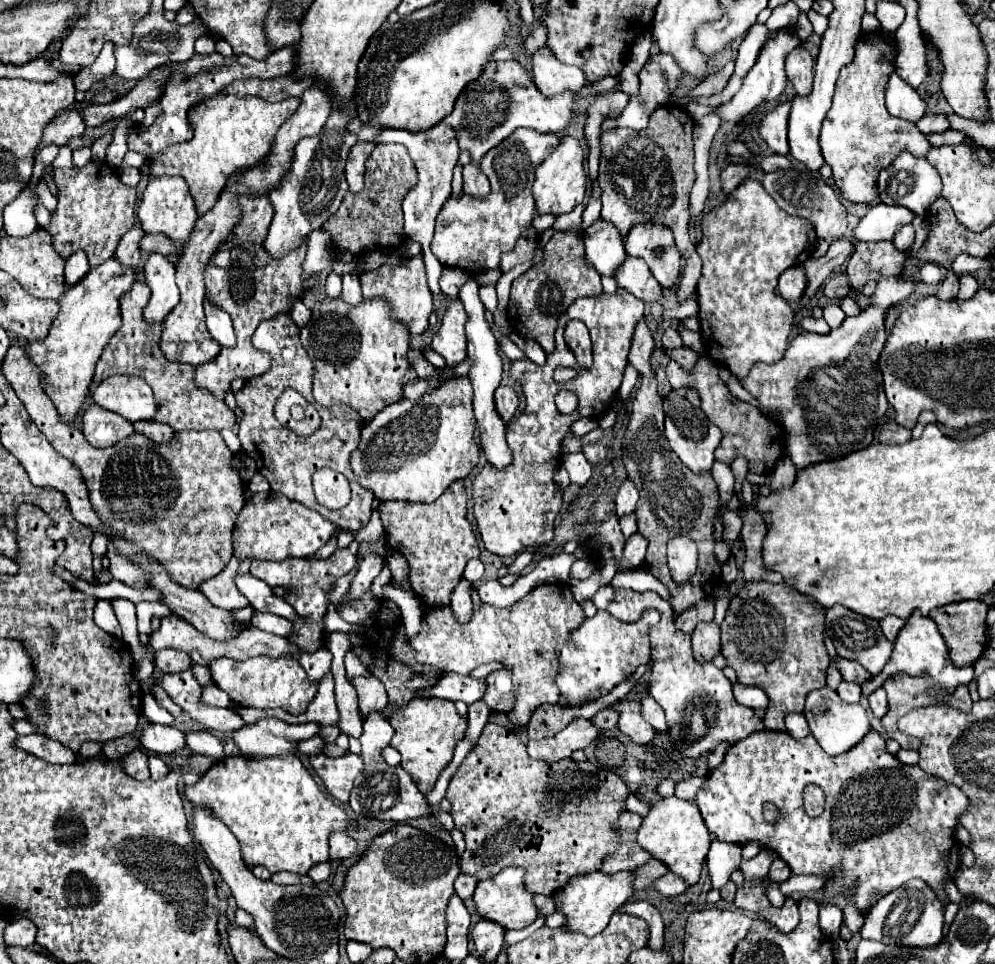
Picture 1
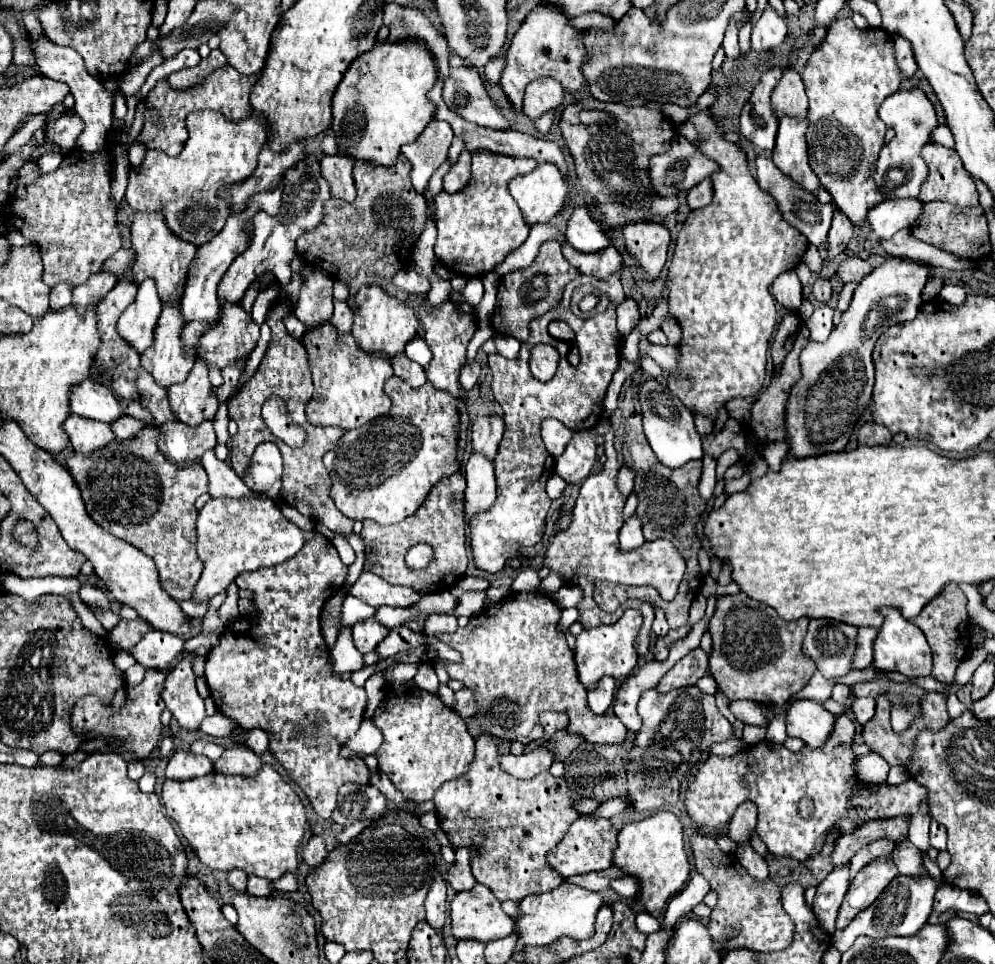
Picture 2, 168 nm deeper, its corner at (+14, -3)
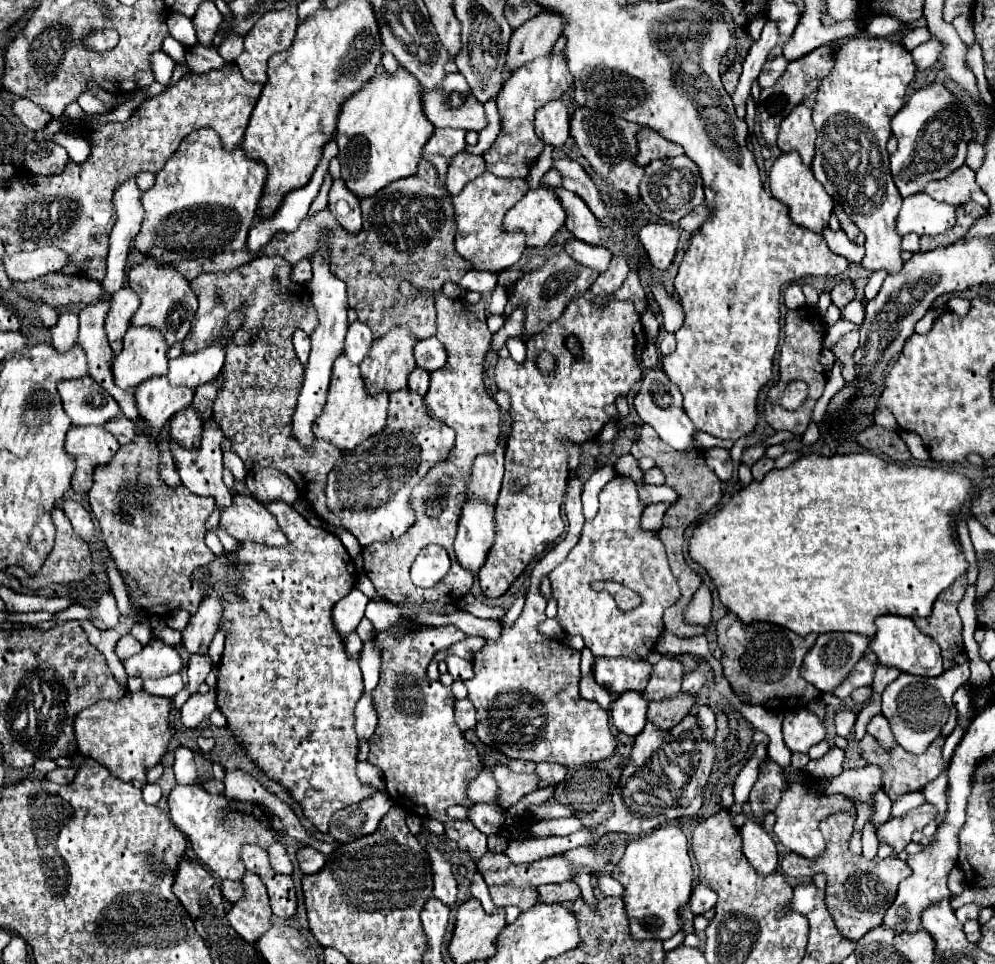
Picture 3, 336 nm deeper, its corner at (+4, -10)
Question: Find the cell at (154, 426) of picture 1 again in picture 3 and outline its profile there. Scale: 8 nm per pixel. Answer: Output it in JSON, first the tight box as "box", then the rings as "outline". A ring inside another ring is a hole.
{"box":[104,415,138,445],"outline":[[[118,415],[116,419],[112,419],[112,423],[104,425],[108,431],[112,431],[112,435],[116,435],[116,439],[120,441],[120,445],[128,445],[138,433],[136,427],[130,419],[126,419],[124,415]]]}

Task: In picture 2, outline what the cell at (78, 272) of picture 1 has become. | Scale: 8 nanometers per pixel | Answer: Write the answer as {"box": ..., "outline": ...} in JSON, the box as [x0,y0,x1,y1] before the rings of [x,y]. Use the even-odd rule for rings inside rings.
{"box":[50,284,72,310],"outline":[[[58,284],[56,288],[52,288],[50,292],[50,310],[62,310],[66,306],[70,306],[72,300],[72,288],[68,284]]]}

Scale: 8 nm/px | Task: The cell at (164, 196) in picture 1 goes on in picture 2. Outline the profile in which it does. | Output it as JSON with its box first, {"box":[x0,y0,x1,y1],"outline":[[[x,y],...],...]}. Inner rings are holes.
{"box":[132,212,196,304],"outline":[[[134,212],[134,224],[132,224],[132,248],[136,252],[136,260],[132,266],[132,280],[140,284],[146,278],[152,278],[156,282],[158,296],[162,304],[166,300],[172,300],[178,296],[178,284],[186,286],[188,280],[188,268],[196,256],[196,246],[184,242],[176,234],[172,234],[164,222],[164,216],[160,212],[146,214],[146,212]]]}

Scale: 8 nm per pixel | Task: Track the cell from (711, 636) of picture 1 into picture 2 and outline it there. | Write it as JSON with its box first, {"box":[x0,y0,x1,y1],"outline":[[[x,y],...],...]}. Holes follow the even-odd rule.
{"box":[658,648,708,692],"outline":[[[696,648],[688,656],[676,662],[676,666],[666,672],[666,676],[658,682],[658,692],[670,692],[674,688],[694,686],[706,672],[708,656],[702,652],[702,648]]]}

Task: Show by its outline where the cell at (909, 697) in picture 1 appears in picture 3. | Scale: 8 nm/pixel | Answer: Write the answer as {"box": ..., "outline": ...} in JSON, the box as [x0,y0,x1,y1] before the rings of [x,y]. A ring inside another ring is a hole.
{"box":[858,735,946,801],"outline":[[[864,735],[862,741],[858,743],[858,749],[860,749],[860,755],[868,761],[868,763],[878,763],[884,767],[884,777],[882,777],[882,789],[890,795],[890,799],[894,801],[896,797],[900,797],[902,793],[908,793],[908,791],[920,791],[926,783],[934,781],[942,769],[944,769],[944,761],[942,761],[942,745],[944,745],[946,737],[936,737],[934,743],[928,747],[928,751],[924,751],[922,755],[912,755],[908,751],[904,751],[902,747],[894,745],[890,751],[886,751],[884,747],[880,747],[880,743],[872,737],[872,735]]]}

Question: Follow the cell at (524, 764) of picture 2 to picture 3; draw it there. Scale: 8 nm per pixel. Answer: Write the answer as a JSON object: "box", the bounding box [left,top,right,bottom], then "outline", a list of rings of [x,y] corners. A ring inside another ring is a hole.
{"box":[494,765,540,809],"outline":[[[496,765],[494,777],[500,787],[500,805],[504,809],[512,807],[520,797],[540,787],[540,779],[536,773],[516,773],[508,765]]]}

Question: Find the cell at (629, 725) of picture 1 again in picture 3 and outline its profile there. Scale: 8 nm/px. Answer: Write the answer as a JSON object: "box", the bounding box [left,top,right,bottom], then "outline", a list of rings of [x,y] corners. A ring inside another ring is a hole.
{"box":[466,479,618,767],"outline":[[[578,479],[568,481],[564,495],[568,533],[536,563],[522,615],[510,629],[502,629],[498,641],[486,641],[474,655],[476,675],[466,681],[468,699],[478,713],[478,739],[486,745],[494,745],[510,759],[550,761],[566,767],[586,765],[612,757],[618,745],[616,735],[610,731],[608,713],[598,703],[578,693],[580,653],[538,631],[538,625],[546,619],[546,599],[540,594],[540,581],[566,559],[568,551],[580,539],[584,525],[580,493],[582,483]]]}

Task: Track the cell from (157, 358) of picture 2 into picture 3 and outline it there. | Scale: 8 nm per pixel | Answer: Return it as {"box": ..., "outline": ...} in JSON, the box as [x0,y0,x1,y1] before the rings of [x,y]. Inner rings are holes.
{"box":[136,377,192,431],"outline":[[[152,377],[136,387],[138,411],[148,421],[150,431],[158,431],[176,411],[192,403],[192,397],[192,389],[170,385],[168,377]]]}

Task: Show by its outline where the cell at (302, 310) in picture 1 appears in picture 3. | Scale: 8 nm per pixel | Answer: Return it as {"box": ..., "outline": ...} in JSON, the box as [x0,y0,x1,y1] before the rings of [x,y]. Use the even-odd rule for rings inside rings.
{"box":[294,329,310,363],"outline":[[[300,329],[294,333],[294,347],[296,347],[298,359],[300,359],[302,363],[306,363],[306,361],[308,361],[308,355],[310,355],[310,339],[308,339],[308,335],[306,335],[304,331],[300,331]]]}

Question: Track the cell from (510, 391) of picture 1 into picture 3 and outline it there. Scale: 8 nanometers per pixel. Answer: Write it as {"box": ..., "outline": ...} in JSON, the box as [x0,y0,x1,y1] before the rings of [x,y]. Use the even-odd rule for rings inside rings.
{"box":[468,443,504,503],"outline":[[[498,443],[498,447],[492,453],[482,453],[476,457],[476,463],[472,467],[472,483],[468,483],[468,495],[484,497],[490,503],[494,503],[502,485],[502,475],[504,443]]]}

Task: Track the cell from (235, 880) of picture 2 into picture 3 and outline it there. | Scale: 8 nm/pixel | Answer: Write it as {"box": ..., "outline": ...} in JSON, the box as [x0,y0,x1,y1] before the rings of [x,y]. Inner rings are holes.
{"box":[222,881,244,903],"outline":[[[222,881],[222,895],[228,899],[228,901],[232,901],[232,903],[236,903],[238,899],[242,899],[244,897],[244,885],[240,883],[240,881]]]}

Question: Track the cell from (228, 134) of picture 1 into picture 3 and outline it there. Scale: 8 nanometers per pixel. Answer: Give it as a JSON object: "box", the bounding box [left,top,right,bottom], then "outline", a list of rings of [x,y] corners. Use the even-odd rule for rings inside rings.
{"box":[134,127,268,263],"outline":[[[202,127],[192,131],[180,143],[176,153],[166,161],[164,169],[156,173],[154,187],[144,191],[142,195],[146,215],[142,221],[142,229],[134,239],[136,249],[164,263],[200,259],[224,251],[240,251],[244,247],[244,239],[248,237],[248,227],[252,227],[252,219],[256,217],[266,177],[268,171],[264,163],[250,159],[242,147],[226,149],[214,129]]]}

